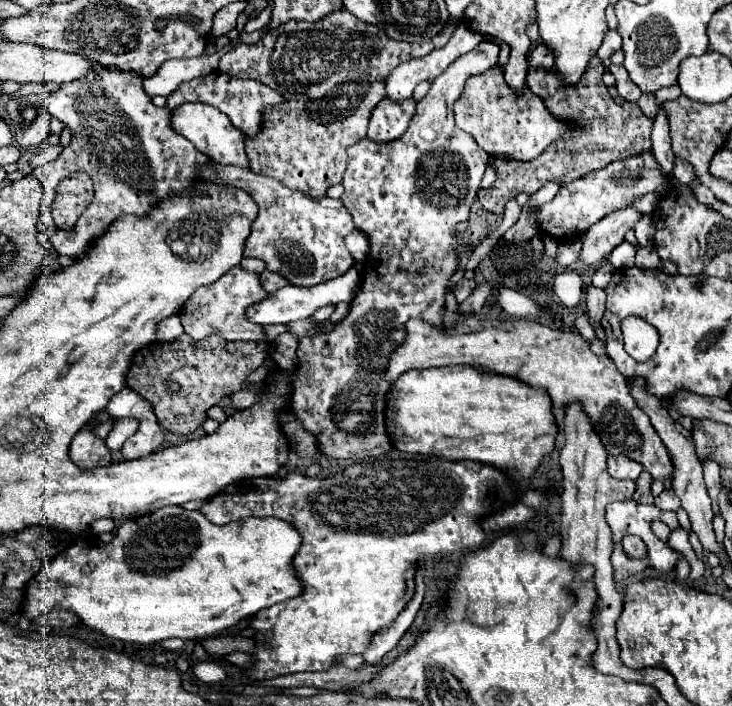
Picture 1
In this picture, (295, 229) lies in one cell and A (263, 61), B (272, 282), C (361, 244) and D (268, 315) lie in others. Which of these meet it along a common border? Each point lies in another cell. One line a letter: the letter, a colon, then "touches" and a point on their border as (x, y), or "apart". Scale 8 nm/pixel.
A: touches (285, 185)
B: touches (280, 274)
C: touches (346, 246)
D: touches (322, 282)

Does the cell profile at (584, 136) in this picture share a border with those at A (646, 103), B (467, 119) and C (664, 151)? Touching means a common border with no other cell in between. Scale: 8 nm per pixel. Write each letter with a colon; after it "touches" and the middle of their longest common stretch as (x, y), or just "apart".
A: touches (643, 112)
B: touches (552, 141)
C: touches (650, 136)

